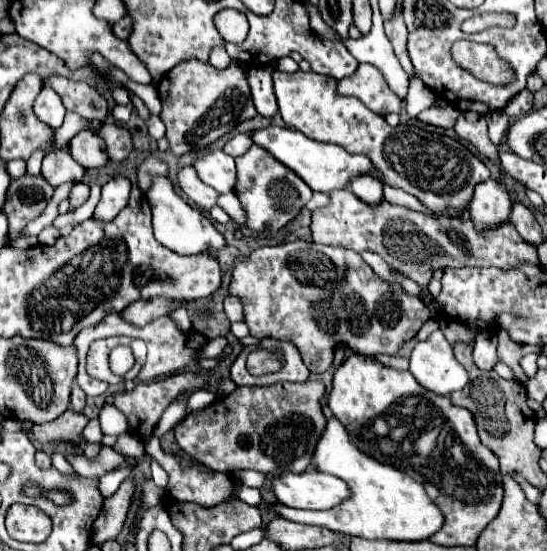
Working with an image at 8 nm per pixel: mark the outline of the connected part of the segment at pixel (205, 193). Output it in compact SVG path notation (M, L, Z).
M183 166L181 170L179 170L179 174L177 174L177 180L179 180L179 188L187 194L187 198L191 200L191 202L195 202L199 208L203 208L203 210L211 210L215 204L217 204L217 192L211 188L211 186L207 186L207 184L203 184L199 178L197 178L197 174L195 174L195 170L191 168L191 166Z

